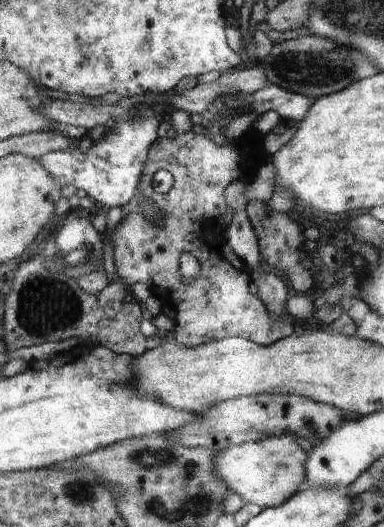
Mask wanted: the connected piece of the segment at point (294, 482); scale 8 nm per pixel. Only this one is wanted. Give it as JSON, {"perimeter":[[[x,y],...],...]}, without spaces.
{"perimeter":[[[292,435],[232,445],[216,452],[216,477],[220,477],[220,481],[245,502],[262,509],[277,507],[298,493],[300,485],[306,481],[306,453],[298,447],[298,441]]]}

